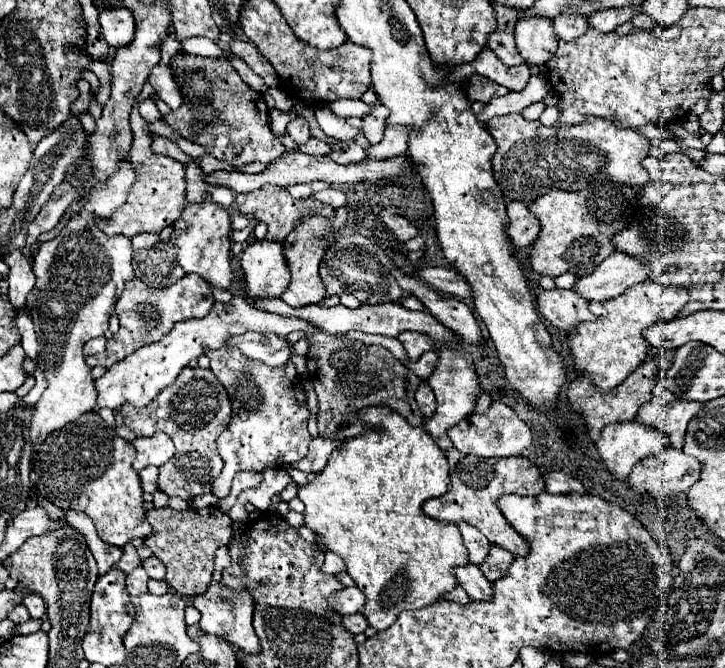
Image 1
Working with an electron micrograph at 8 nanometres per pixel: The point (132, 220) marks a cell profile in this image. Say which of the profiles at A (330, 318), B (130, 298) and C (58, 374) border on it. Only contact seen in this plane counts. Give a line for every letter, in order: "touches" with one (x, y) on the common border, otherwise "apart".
A: apart
B: apart
C: touches (119, 207)

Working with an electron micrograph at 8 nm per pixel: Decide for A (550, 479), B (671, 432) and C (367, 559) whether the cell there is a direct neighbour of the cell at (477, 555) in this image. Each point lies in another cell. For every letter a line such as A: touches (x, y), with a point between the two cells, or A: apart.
A: apart
B: apart
C: touches (462, 542)

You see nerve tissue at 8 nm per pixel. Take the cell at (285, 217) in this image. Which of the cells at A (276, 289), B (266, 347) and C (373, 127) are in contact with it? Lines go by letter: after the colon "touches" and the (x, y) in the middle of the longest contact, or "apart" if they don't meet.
A: touches (273, 241)
B: apart
C: apart

